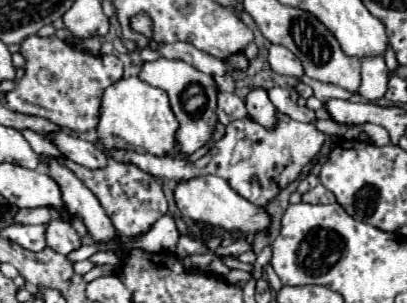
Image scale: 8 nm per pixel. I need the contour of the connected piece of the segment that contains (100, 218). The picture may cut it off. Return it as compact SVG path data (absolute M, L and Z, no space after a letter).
M43 155L41 161L47 163L49 175L61 187L65 211L71 217L79 217L85 223L85 227L91 233L93 241L95 243L117 241L117 233L115 233L115 227L113 227L111 219L107 217L105 209L99 203L99 199L85 187L85 183L81 179L77 179L77 175L73 171L59 165L53 157Z

